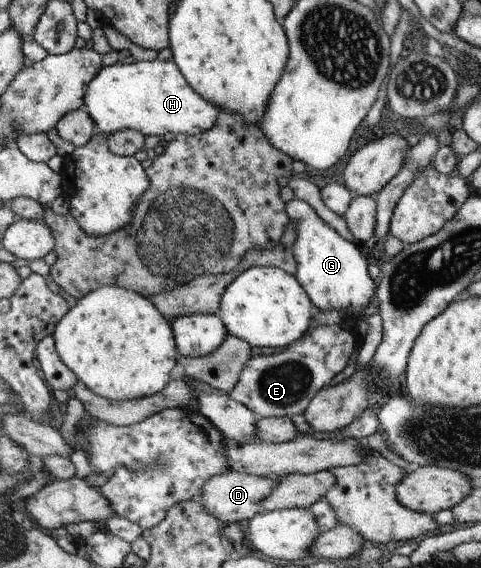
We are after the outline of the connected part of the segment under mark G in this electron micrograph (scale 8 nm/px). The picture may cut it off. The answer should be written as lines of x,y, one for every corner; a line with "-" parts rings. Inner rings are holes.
294,198
286,202
285,209
289,223
298,224
298,240
294,246
298,272
295,276
310,295
315,309
344,310
360,317
370,312
377,282
373,282
372,276
367,274
367,260
357,245
343,240
335,230
331,230
307,202

